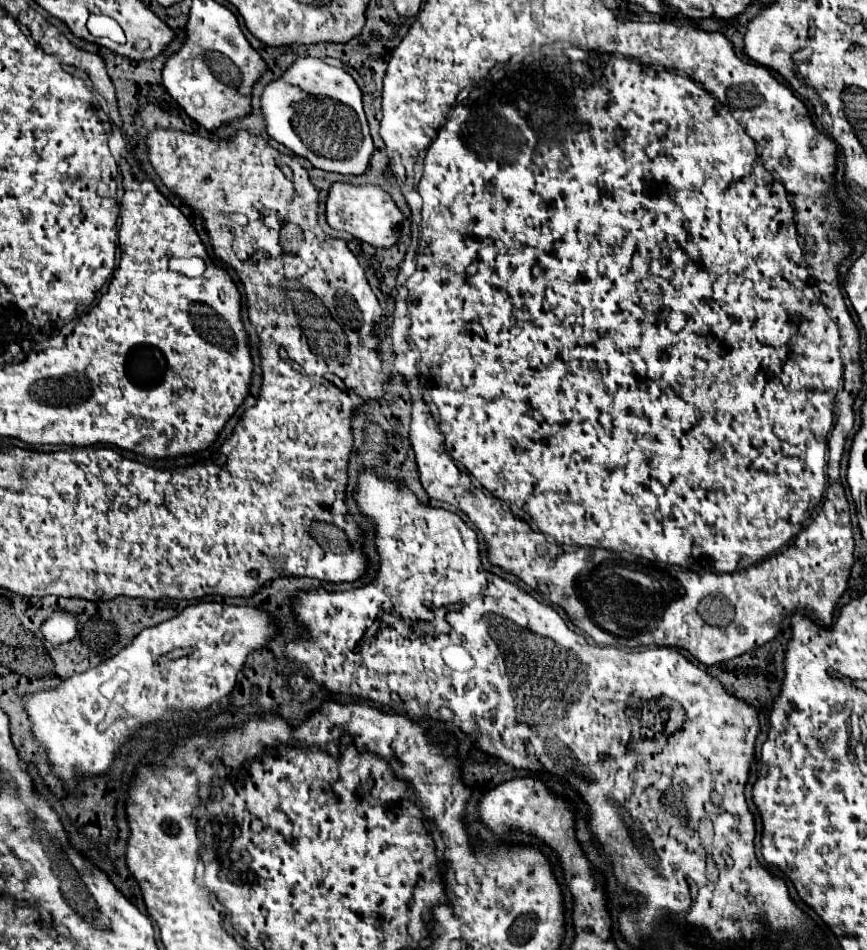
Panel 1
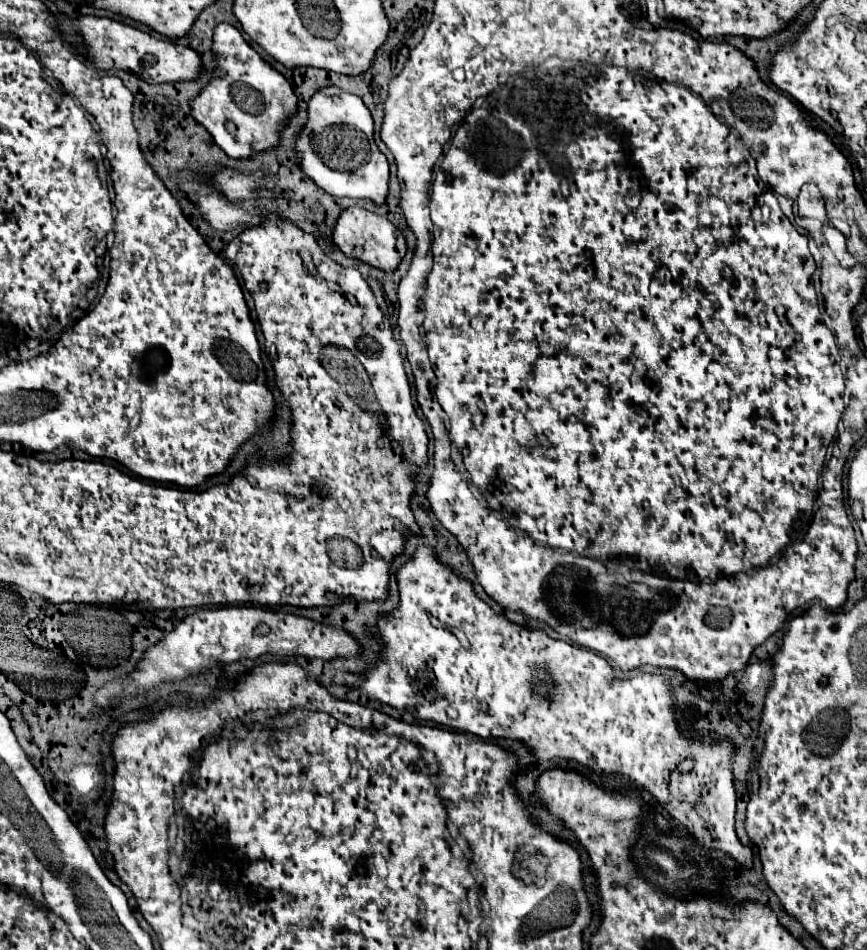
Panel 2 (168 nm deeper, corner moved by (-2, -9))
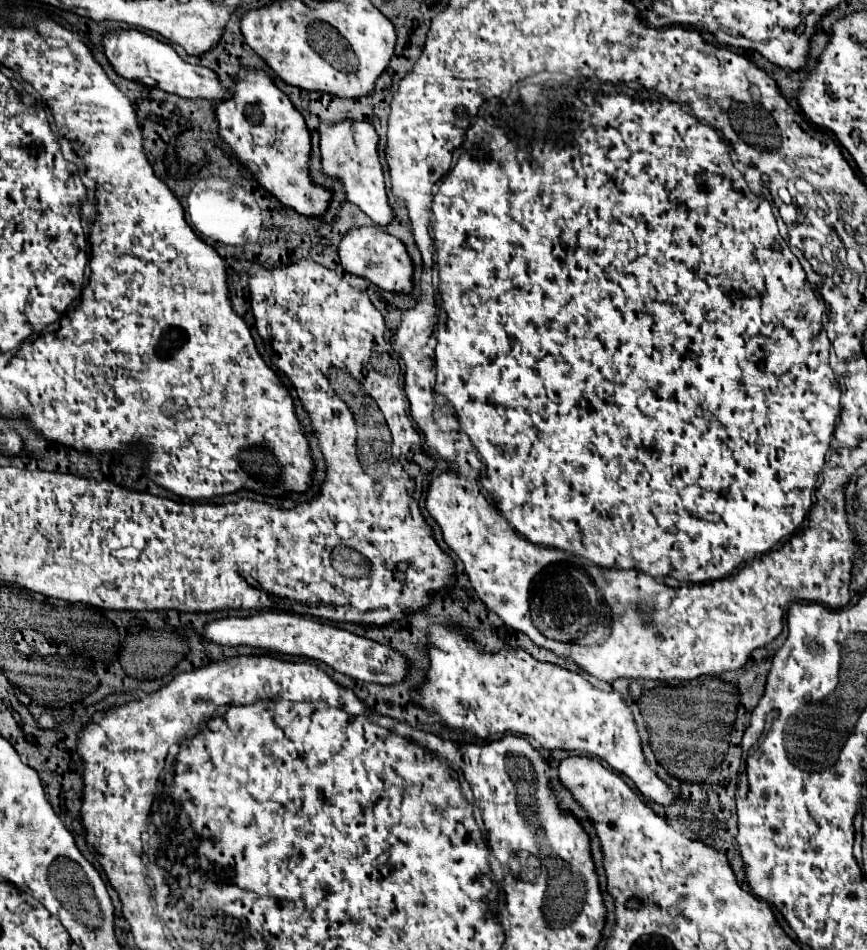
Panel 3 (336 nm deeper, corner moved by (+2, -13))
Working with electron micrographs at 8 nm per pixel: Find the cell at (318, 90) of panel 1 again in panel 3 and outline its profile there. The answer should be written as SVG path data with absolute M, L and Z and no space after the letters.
M342 120L342 122L322 122L320 128L320 164L322 172L336 178L346 192L346 200L358 206L376 224L384 226L392 220L392 208L384 190L384 172L376 152L378 134L374 126L366 120Z

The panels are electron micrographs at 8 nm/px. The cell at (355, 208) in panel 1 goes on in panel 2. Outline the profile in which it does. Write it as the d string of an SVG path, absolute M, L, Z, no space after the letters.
M354 206L354 208L348 208L342 212L342 216L338 218L338 224L334 228L334 244L348 258L362 260L384 272L394 272L406 254L406 240L404 240L402 232L394 224L390 224L384 216L378 216L360 206Z

